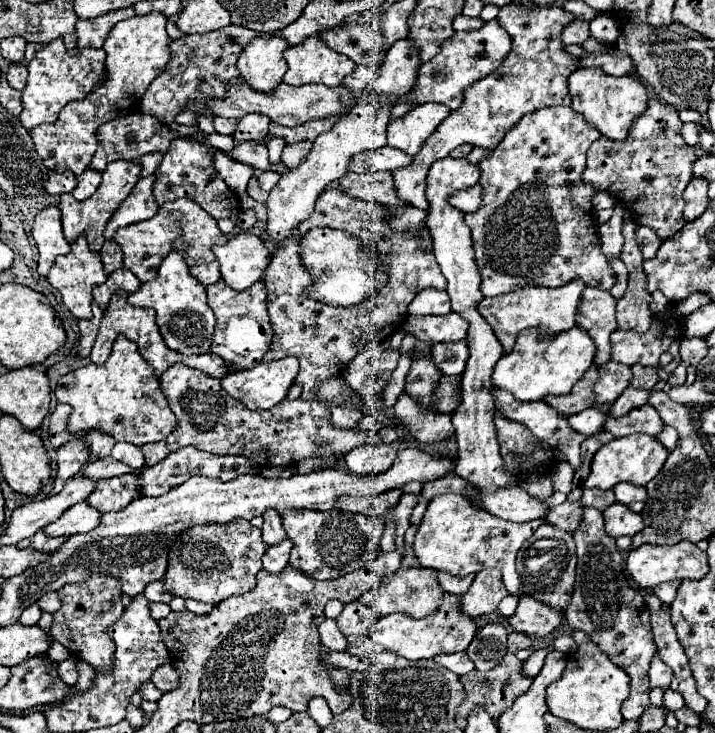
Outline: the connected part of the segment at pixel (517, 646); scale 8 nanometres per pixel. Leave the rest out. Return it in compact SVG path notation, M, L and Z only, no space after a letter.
M510 632L508 634L508 652L518 652L524 648L532 648L532 638L520 632Z

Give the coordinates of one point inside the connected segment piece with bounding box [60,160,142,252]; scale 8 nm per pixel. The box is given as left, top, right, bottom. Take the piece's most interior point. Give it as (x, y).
(89, 217)

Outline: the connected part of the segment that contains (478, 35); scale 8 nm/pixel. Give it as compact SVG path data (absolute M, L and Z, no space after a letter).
M496 20L484 22L484 26L478 30L454 32L454 36L442 42L440 52L430 62L420 64L418 80L408 94L398 96L398 98L392 94L380 94L380 102L392 104L392 106L398 106L404 102L410 102L412 106L438 102L438 104L448 106L450 110L458 110L458 106L462 106L462 100L464 100L464 90L472 86L476 80L482 80L484 76L494 72L508 56L510 48L512 48L510 34L506 34L506 30L502 30L502 26L498 26Z

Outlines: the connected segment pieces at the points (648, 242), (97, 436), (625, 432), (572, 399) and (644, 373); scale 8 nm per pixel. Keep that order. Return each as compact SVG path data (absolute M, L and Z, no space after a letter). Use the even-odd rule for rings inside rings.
M638 226L636 230L636 240L640 244L640 252L644 256L644 260L650 260L656 256L656 250L660 248L662 240L658 238L658 234L654 234L654 230L650 230L648 226Z
M96 430L88 432L88 434L86 434L82 440L84 440L84 442L88 442L90 454L92 454L94 458L106 458L106 456L110 454L112 446L116 444L116 442L114 442L114 438L110 438L108 434L96 432Z
M644 404L640 408L634 408L634 410L630 410L622 418L612 418L608 414L608 418L604 422L604 428L612 436L616 436L616 438L630 436L630 434L636 434L636 432L644 432L644 434L656 436L662 430L662 426L664 426L664 422L660 420L658 412L650 404Z
M590 366L588 372L574 384L572 392L566 396L546 396L544 402L556 408L564 416L578 414L590 406L594 406L594 384L598 382L598 368Z
M634 366L632 374L634 374L634 378L630 384L638 386L638 388L650 388L650 386L654 386L654 382L658 382L658 376L654 374L654 370L646 370L642 366ZM650 374L654 374L654 376L650 376Z

